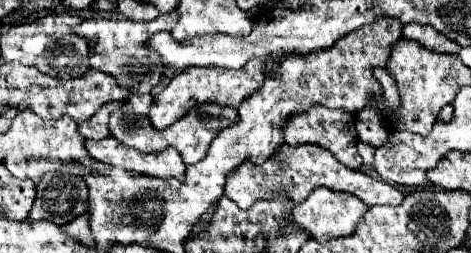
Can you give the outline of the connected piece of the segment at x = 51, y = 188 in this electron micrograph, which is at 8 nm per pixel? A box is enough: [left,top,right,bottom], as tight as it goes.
[28,174,88,226]

